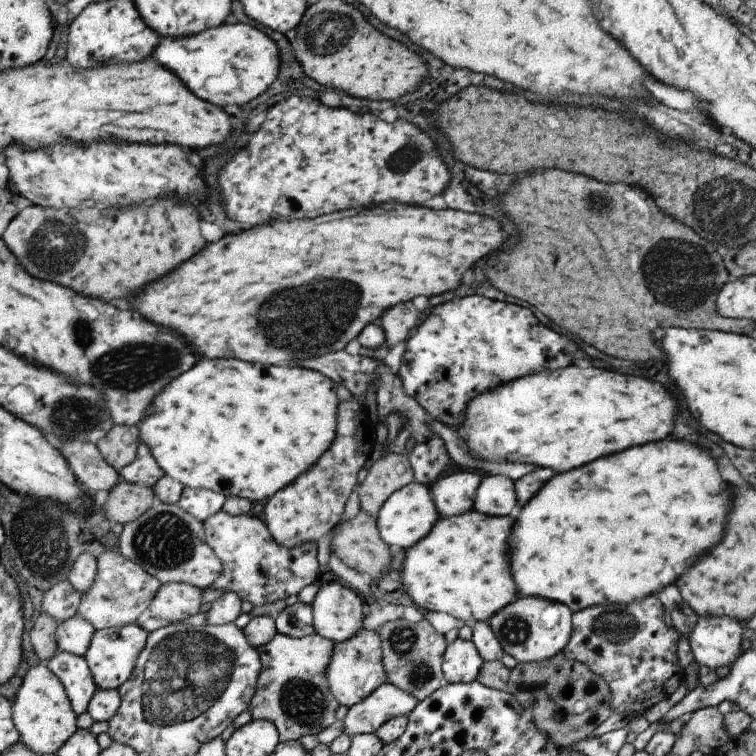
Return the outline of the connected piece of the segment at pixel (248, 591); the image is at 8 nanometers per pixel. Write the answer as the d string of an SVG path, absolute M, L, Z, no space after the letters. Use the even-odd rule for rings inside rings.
M219 510L202 523L205 543L221 564L220 576L206 590L233 592L240 600L252 607L297 595L305 586L312 584L321 567L316 560L316 542L305 542L287 549L276 544L269 535L261 518L250 514L230 516Z

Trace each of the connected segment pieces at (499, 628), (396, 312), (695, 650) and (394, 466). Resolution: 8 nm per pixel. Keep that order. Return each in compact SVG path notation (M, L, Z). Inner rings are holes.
M517 597L486 621L504 654L517 663L531 663L553 657L565 647L571 633L571 614L563 604L548 599Z
M411 302L397 304L383 312L381 322L377 322L383 332L384 345L394 348L399 342L405 341L413 328L417 326L422 318L422 314L417 314Z
M696 615L693 625L685 634L687 644L693 655L693 661L697 663L697 665L710 670L715 670L719 666L729 666L736 660L743 652L739 650L741 637L739 622L724 615Z
M383 454L356 486L359 510L374 518L391 493L413 481L410 465L402 455Z

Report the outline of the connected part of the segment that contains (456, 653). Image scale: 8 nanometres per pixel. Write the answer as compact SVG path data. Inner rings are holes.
M455 639L446 644L440 670L448 684L469 683L476 681L481 664L481 658L470 641Z

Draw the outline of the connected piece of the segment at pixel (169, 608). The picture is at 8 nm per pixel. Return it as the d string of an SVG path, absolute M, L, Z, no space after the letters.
M161 583L149 602L147 612L153 618L178 622L195 615L203 592L186 583Z

